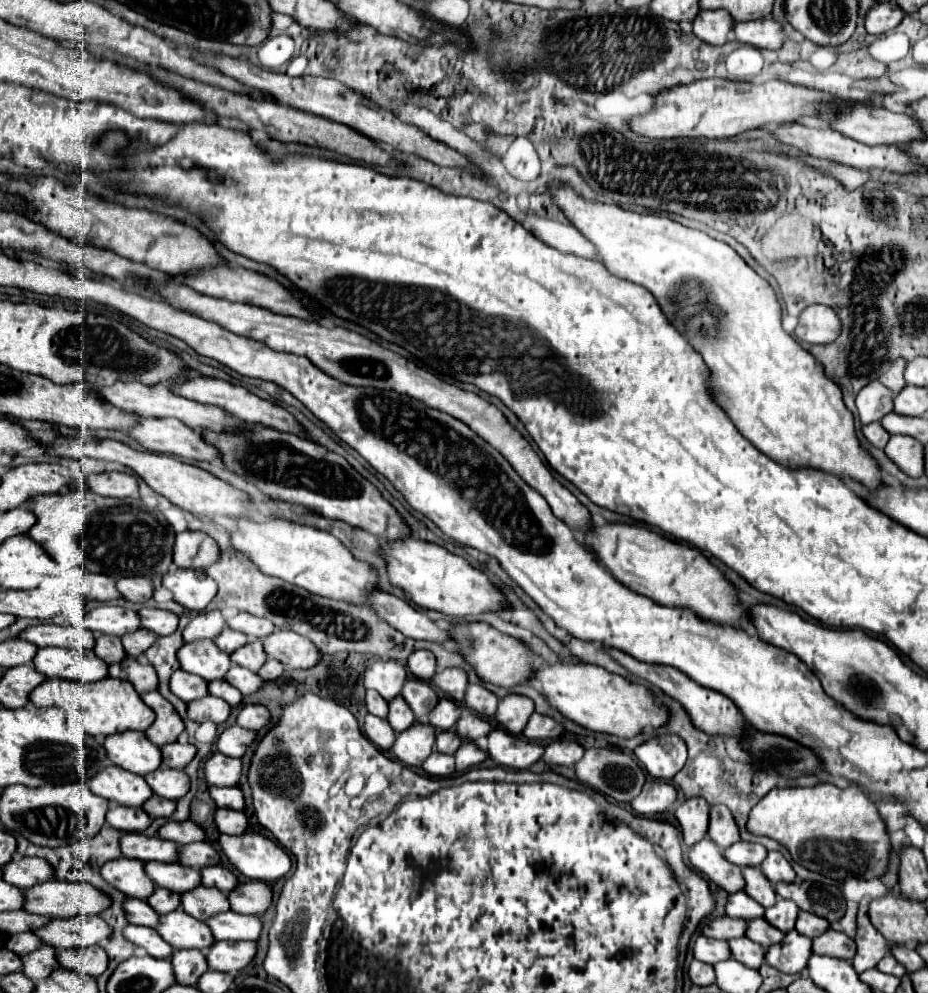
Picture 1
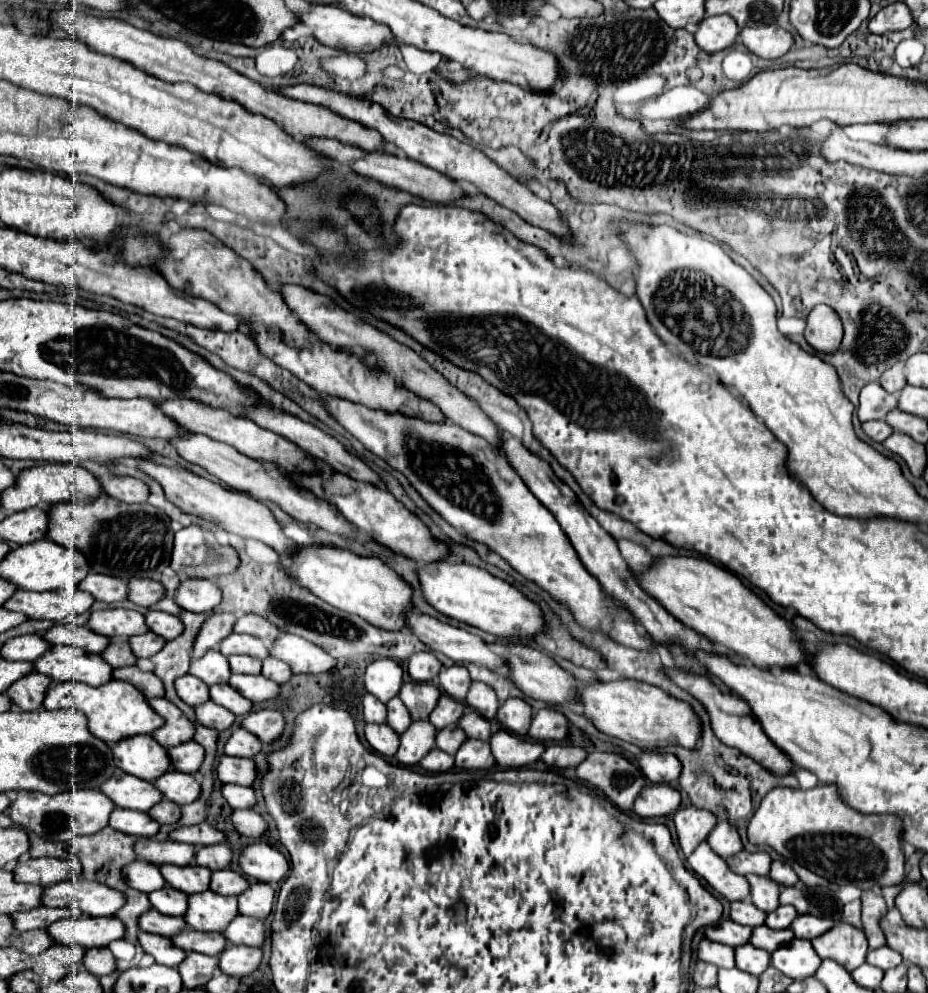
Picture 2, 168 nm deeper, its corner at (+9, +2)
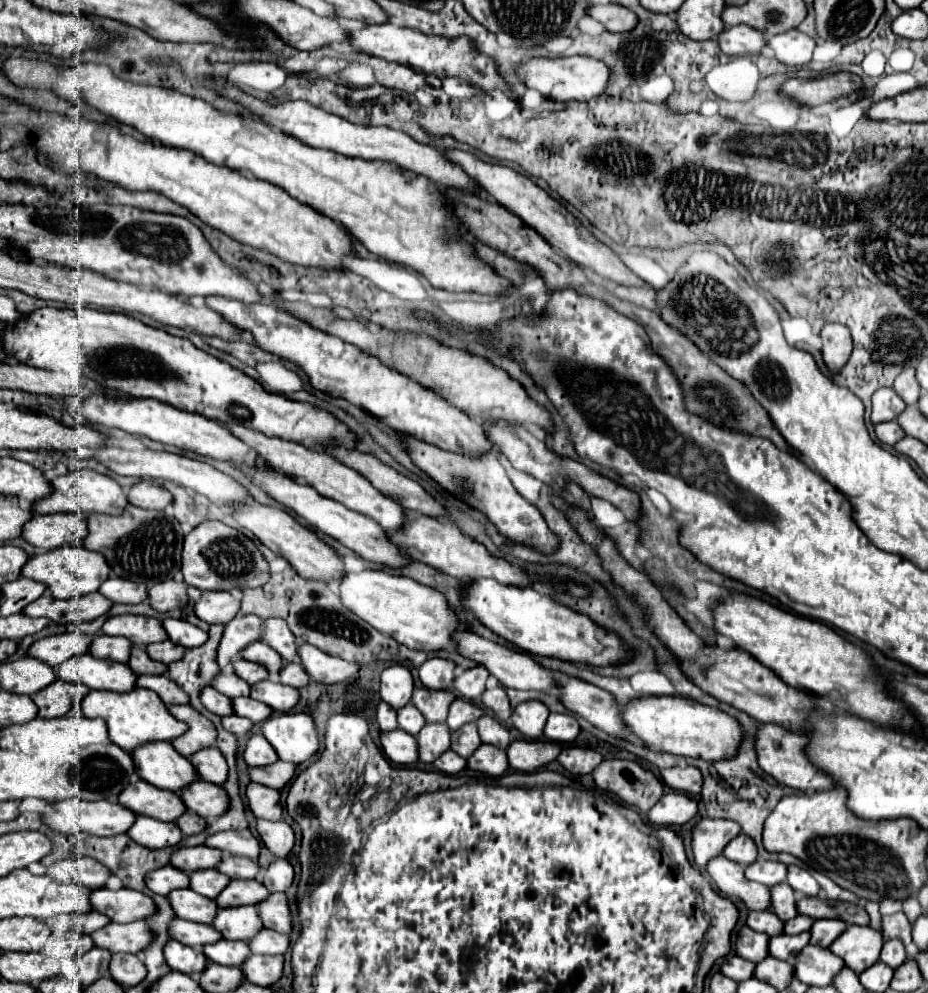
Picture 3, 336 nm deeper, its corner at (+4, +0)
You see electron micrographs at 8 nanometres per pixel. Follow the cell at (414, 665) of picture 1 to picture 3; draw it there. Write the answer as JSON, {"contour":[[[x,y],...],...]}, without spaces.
{"contour":[[[433,657],[419,667],[419,679],[427,689],[449,689],[453,681],[453,669],[453,661]]]}

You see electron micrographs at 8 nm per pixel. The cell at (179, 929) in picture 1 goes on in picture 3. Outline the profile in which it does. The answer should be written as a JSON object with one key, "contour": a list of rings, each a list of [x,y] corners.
{"contour":[[[219,939],[217,943],[203,945],[203,953],[209,961],[219,963],[219,965],[233,965],[239,967],[241,961],[249,955],[249,947],[245,941],[229,941],[229,939]]]}

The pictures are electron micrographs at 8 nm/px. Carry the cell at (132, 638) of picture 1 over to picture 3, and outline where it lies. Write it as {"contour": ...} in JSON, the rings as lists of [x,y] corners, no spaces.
{"contour":[[[161,641],[161,643],[151,643],[147,645],[147,653],[149,657],[153,657],[153,661],[161,661],[165,665],[181,659],[181,655],[185,653],[185,647],[173,643],[173,641]]]}

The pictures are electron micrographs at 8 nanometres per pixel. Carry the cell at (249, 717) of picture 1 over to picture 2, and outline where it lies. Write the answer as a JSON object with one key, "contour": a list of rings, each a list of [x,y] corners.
{"contour":[[[262,709],[262,711],[254,711],[248,713],[242,721],[242,727],[248,729],[250,733],[254,733],[256,737],[260,737],[264,743],[274,743],[286,727],[284,715],[280,711],[274,709]]]}

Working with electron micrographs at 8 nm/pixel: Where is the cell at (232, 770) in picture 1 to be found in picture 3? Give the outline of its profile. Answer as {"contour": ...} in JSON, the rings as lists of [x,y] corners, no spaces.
{"contour":[[[275,761],[273,765],[265,767],[249,767],[249,777],[253,783],[261,783],[271,789],[281,789],[293,777],[293,771],[295,771],[293,763]]]}

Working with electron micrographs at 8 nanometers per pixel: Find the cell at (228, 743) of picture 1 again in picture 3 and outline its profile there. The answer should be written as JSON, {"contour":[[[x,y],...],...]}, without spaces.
{"contour":[[[257,733],[257,735],[251,735],[247,739],[243,759],[249,767],[263,767],[263,765],[275,763],[279,757],[277,757],[275,749],[269,745],[269,741]]]}

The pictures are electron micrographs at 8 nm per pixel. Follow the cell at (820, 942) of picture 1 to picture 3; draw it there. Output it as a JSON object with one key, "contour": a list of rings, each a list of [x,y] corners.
{"contour":[[[849,925],[829,947],[829,951],[845,961],[857,975],[879,959],[883,937],[879,931],[861,925]]]}

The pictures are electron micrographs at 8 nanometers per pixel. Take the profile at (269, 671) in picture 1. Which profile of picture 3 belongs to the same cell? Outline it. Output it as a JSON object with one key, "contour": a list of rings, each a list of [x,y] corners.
{"contour":[[[297,661],[285,663],[285,665],[281,667],[281,671],[277,673],[277,677],[279,677],[279,681],[281,681],[283,685],[297,687],[297,689],[299,689],[299,687],[305,687],[305,685],[309,683],[309,675],[305,673],[303,665],[297,663]]]}

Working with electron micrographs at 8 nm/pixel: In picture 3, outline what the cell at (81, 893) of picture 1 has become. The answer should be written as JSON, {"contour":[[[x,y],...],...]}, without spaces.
{"contour":[[[101,887],[91,891],[89,901],[93,911],[107,915],[115,923],[131,923],[155,913],[153,899],[133,889],[111,891],[107,887]]]}

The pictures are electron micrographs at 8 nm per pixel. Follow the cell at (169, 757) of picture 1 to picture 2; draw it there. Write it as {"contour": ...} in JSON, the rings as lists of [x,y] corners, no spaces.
{"contour":[[[190,741],[190,743],[182,743],[178,747],[168,749],[168,755],[172,757],[172,763],[178,771],[196,775],[204,761],[204,747],[196,741]]]}

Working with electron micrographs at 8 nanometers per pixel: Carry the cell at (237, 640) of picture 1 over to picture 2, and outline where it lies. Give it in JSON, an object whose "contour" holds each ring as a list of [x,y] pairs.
{"contour":[[[232,633],[230,637],[226,637],[222,643],[220,643],[220,653],[230,657],[230,655],[250,655],[250,657],[256,657],[256,659],[266,659],[270,653],[266,649],[266,645],[252,637],[252,635],[238,635],[238,633]]]}

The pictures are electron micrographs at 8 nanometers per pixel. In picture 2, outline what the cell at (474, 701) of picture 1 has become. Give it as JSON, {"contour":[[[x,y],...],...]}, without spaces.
{"contour":[[[474,681],[468,695],[466,695],[466,703],[476,709],[480,715],[484,715],[486,719],[494,719],[496,711],[498,711],[498,697],[494,693],[494,689],[486,683]]]}

